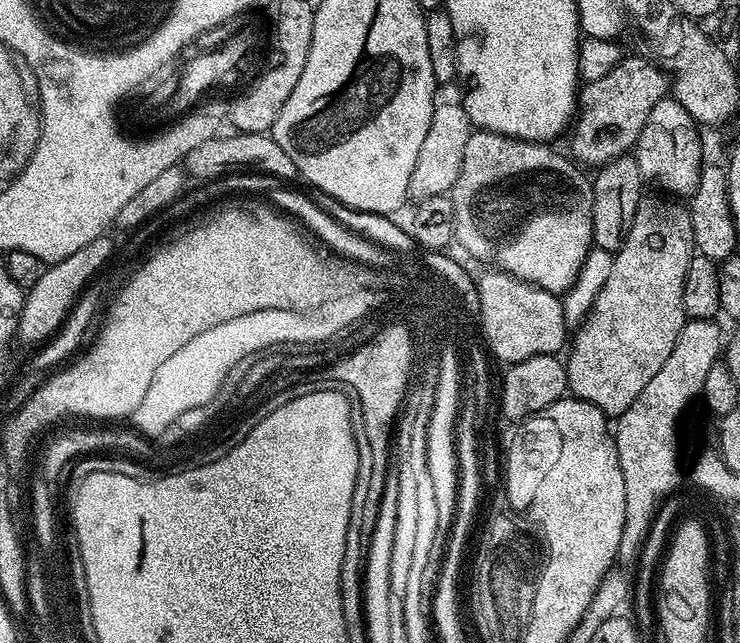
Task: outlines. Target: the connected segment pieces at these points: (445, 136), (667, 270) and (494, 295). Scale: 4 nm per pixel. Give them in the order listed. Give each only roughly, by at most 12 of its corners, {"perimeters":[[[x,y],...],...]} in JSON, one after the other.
{"perimeters":[[[437,103],[408,195],[449,195],[474,125],[463,103]],[[645,195],[570,340],[568,392],[619,418],[686,322],[690,214]],[[507,272],[477,279],[480,334],[511,366],[557,355],[564,303]]]}

